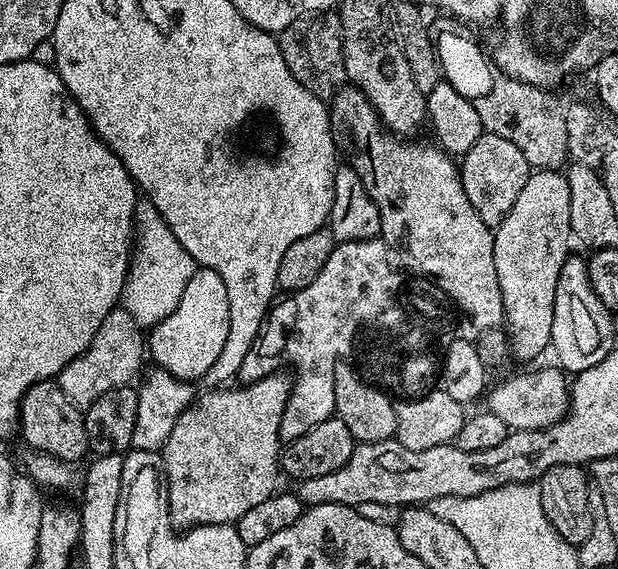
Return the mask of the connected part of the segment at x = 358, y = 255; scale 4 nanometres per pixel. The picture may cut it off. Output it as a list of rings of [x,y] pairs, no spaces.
[[[380,238],[337,243],[330,258],[326,258],[326,266],[322,266],[322,274],[318,274],[310,286],[285,295],[285,300],[277,299],[268,309],[258,338],[254,338],[254,346],[250,346],[250,354],[246,354],[242,362],[239,379],[244,382],[260,380],[279,373],[283,364],[293,364],[300,371],[292,380],[292,393],[288,395],[288,405],[282,414],[281,441],[302,438],[302,434],[314,430],[318,422],[333,419],[336,351],[348,348],[356,320],[376,316],[376,312],[392,300],[396,279],[388,272],[391,260],[390,249]]]

